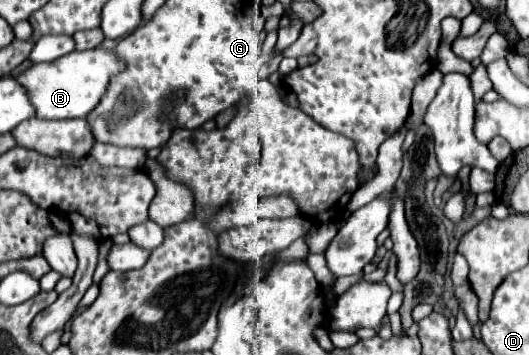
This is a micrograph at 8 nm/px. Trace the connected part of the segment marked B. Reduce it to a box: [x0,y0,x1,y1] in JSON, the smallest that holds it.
[17,49,121,119]

